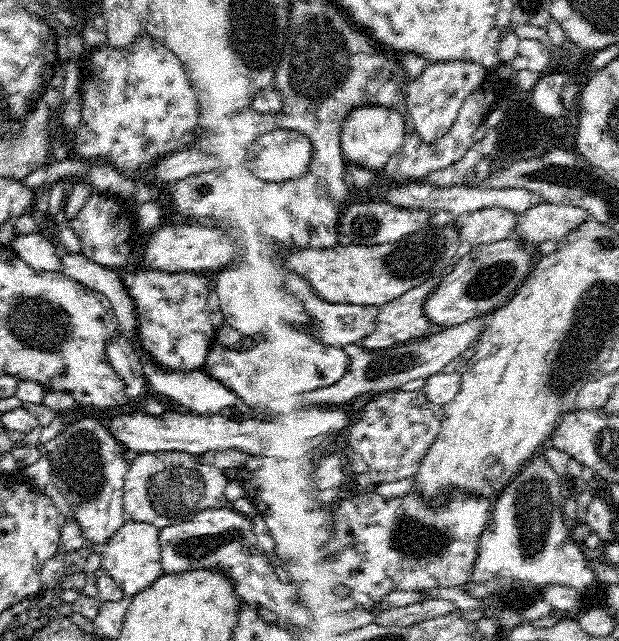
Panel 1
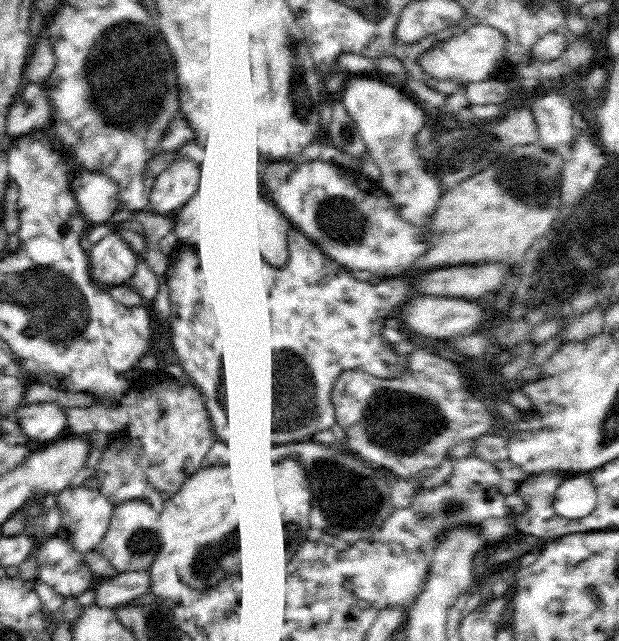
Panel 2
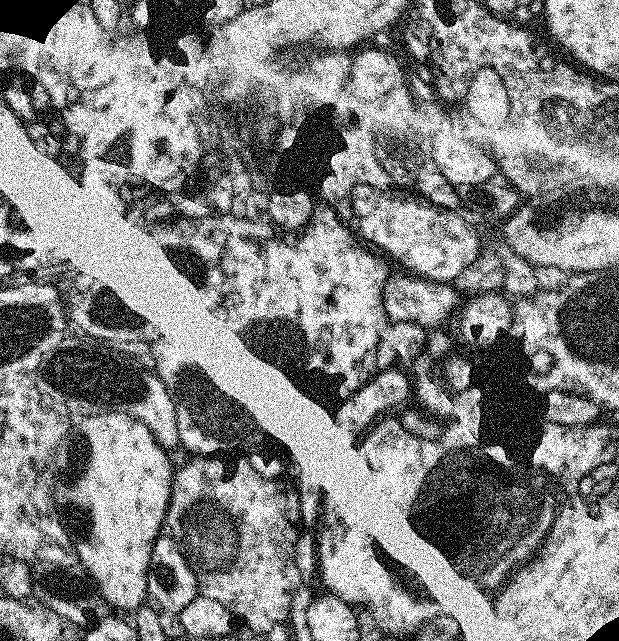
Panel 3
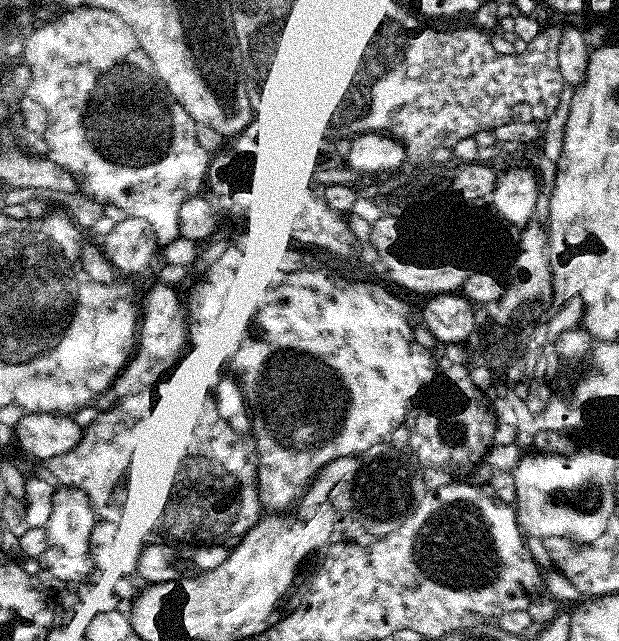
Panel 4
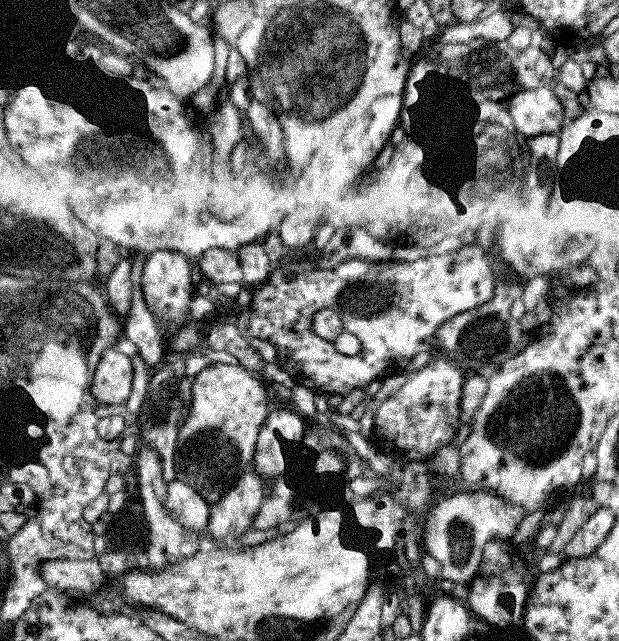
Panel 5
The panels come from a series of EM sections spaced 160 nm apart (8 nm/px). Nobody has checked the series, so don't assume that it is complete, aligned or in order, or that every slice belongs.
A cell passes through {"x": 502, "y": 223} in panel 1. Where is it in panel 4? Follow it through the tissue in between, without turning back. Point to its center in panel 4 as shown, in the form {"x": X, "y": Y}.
{"x": 514, "y": 196}

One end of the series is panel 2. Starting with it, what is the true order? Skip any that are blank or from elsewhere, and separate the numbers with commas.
2, 3, 4, 5, 1

